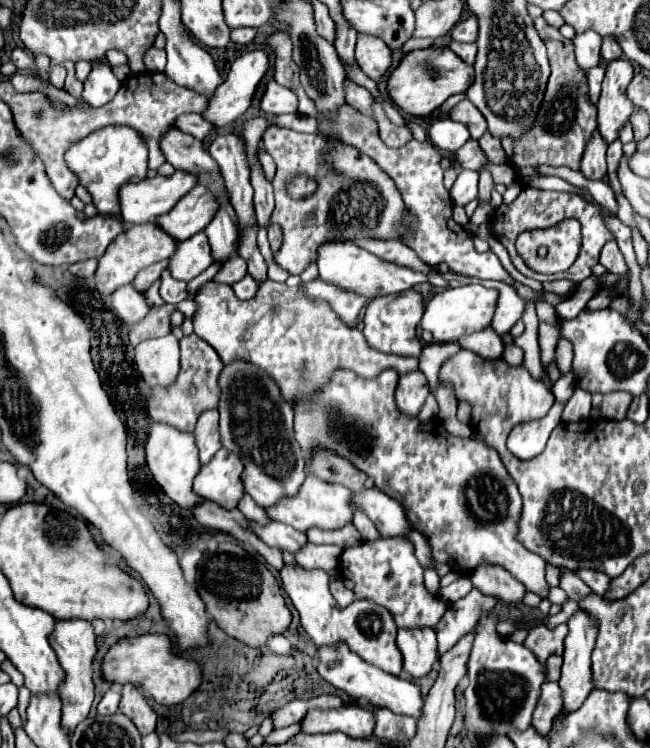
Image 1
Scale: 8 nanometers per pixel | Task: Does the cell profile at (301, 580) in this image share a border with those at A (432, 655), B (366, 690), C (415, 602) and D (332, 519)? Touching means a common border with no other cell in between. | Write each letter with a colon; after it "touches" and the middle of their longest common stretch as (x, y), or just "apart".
A: touches (400, 652)
B: touches (361, 658)
C: touches (383, 607)
D: apart

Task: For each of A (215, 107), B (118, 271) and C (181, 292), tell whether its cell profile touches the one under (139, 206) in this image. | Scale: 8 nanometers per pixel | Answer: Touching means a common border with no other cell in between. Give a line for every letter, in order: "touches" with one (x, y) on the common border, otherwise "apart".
A: apart
B: touches (141, 223)
C: apart

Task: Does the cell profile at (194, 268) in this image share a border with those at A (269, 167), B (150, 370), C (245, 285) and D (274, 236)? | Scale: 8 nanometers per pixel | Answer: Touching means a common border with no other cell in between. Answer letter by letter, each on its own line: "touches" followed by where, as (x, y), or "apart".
A: apart
B: apart
C: apart
D: apart

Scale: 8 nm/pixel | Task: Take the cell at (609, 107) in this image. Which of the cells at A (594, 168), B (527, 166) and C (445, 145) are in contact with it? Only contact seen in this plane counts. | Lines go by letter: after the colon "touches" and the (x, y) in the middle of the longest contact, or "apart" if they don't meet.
A: touches (601, 137)
B: touches (596, 117)
C: apart

